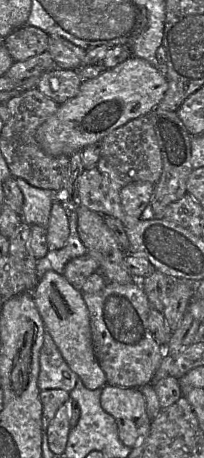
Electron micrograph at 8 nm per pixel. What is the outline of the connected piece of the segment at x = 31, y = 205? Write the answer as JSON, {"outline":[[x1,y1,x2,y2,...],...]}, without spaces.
{"outline":[[16,178,23,194,22,220,28,225,48,227,52,204,57,200,57,192,34,187,21,178]]}

